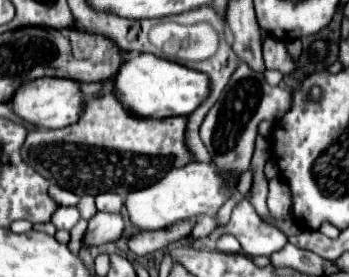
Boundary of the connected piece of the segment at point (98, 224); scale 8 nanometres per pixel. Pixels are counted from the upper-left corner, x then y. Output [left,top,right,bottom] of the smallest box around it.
[84,213,124,245]

